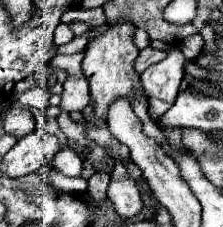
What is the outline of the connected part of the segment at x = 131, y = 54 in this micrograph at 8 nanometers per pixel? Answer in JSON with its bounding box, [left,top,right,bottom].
[83,19,145,119]

